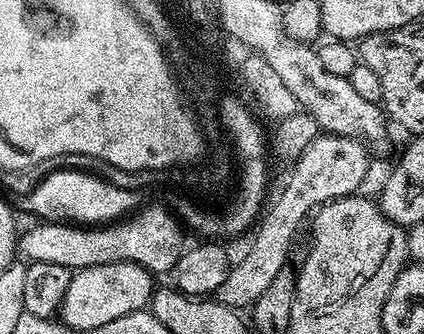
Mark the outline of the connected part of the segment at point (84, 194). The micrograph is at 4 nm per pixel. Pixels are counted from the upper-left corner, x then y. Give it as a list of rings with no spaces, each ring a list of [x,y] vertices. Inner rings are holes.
[[[65,169],[46,176],[34,190],[20,199],[22,208],[49,222],[72,222],[95,226],[112,223],[136,211],[143,203],[140,191],[115,187],[104,178],[83,171]]]

